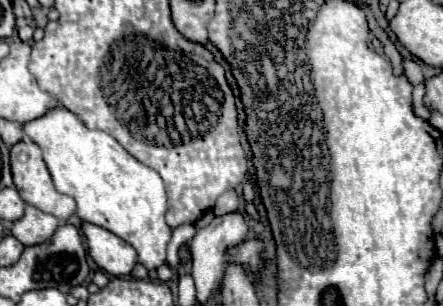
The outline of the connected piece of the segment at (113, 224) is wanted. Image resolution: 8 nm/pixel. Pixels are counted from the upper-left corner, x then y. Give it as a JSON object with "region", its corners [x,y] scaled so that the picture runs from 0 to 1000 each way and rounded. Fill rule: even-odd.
{"region":[[[131,346],[104,379],[50,412],[59,444],[99,497],[99,529],[122,582],[131,627],[163,641],[176,667],[176,706],[221,732],[266,778],[284,784],[312,830],[325,876],[361,876],[375,863],[375,804],[388,752],[375,732],[375,627],[352,556],[293,510],[248,438],[199,425],[158,359]]]}

